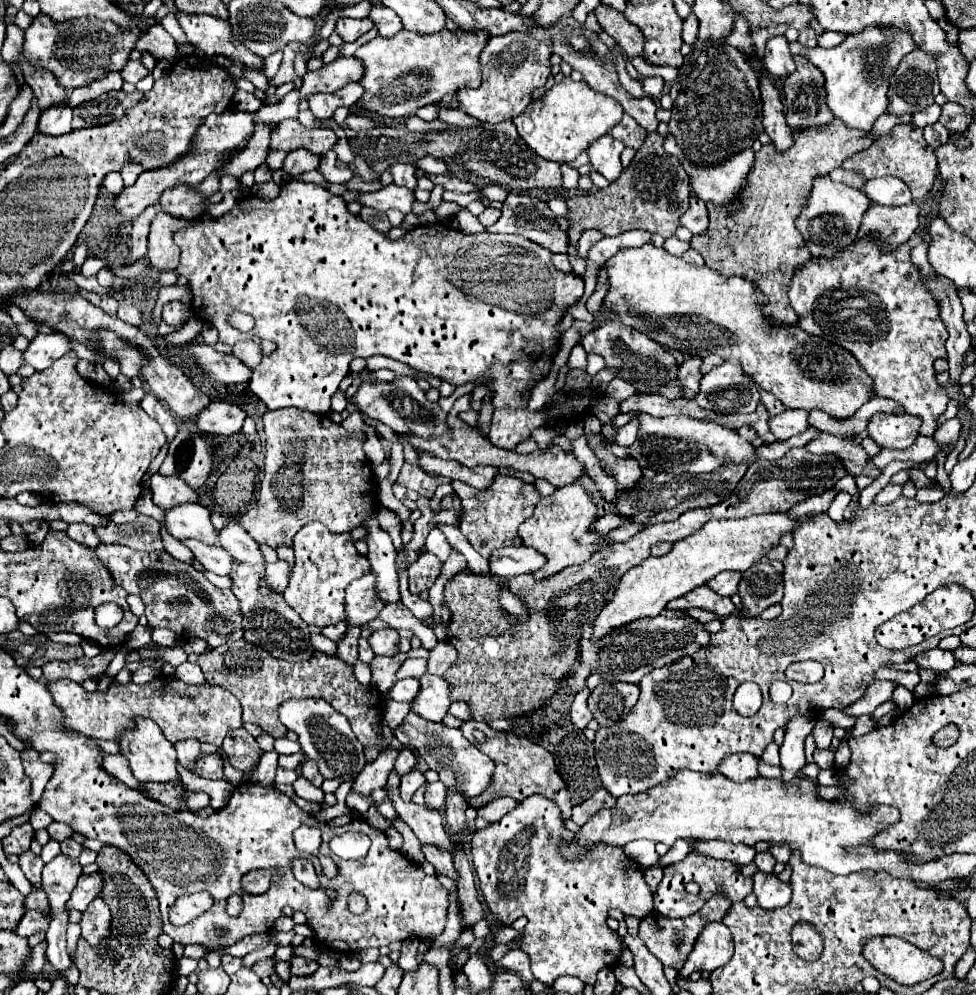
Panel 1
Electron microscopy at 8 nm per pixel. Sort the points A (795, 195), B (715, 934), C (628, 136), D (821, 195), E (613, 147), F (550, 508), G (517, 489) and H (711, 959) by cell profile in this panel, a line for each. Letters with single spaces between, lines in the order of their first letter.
A
B H
C
D
E
F
G

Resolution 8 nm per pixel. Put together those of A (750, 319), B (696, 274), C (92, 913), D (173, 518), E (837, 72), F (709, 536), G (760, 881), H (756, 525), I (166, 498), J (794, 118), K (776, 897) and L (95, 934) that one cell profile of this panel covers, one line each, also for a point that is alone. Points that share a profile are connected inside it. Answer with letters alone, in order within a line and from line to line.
A B
C L
D
E
F H
G K
I
J

